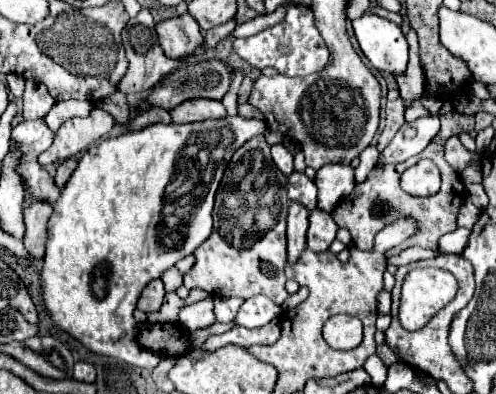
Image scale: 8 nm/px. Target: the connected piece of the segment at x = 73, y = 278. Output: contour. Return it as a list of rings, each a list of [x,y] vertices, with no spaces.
[[[228,115],[224,119],[188,125],[154,123],[138,131],[104,139],[86,149],[54,203],[54,213],[48,221],[42,293],[52,321],[94,353],[110,355],[134,367],[152,371],[160,363],[160,357],[136,343],[136,321],[132,315],[136,299],[148,281],[174,267],[178,259],[192,255],[194,249],[210,237],[214,197],[226,163],[238,147],[264,131],[264,121]]]

